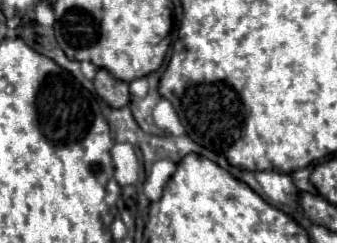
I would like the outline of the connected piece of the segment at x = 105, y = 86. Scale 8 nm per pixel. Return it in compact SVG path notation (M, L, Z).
M99 69L95 79L95 91L97 95L109 105L109 107L123 107L129 103L131 99L131 93L129 93L129 83L125 81L119 81L119 79L113 79L113 75L109 75L109 71L105 69Z

